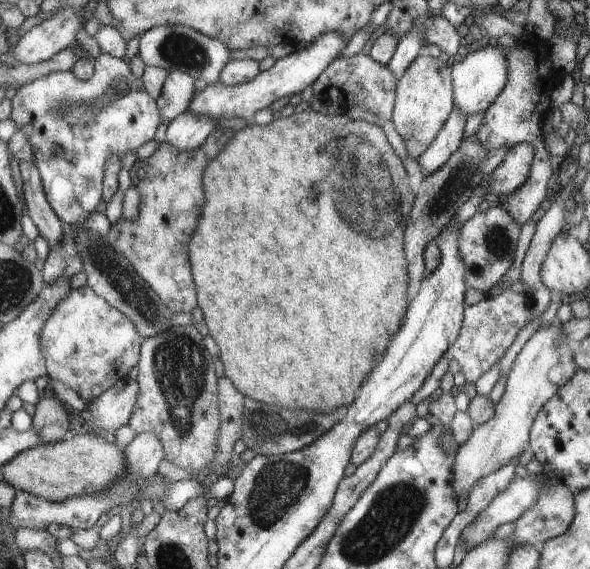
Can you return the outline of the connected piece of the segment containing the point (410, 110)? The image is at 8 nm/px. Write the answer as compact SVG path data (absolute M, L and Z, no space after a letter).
M421 54L406 67L405 73L398 80L392 121L408 153L418 159L439 135L452 113L454 93L451 91L451 69L438 58Z

